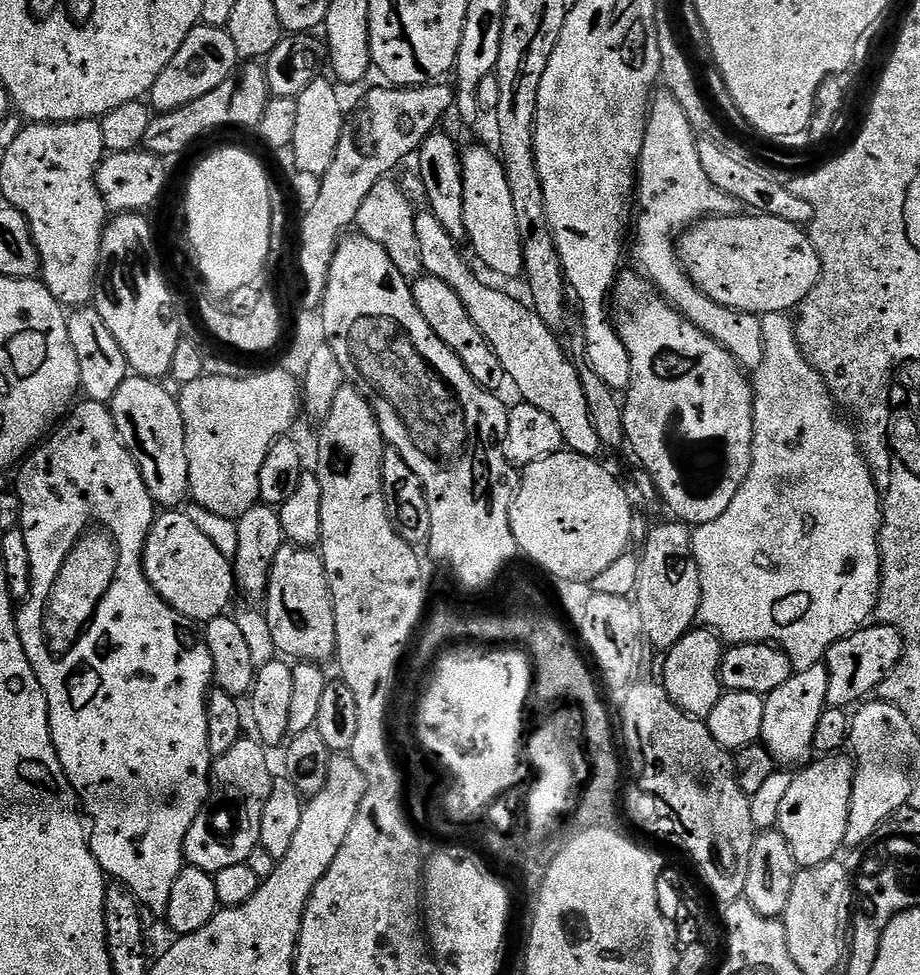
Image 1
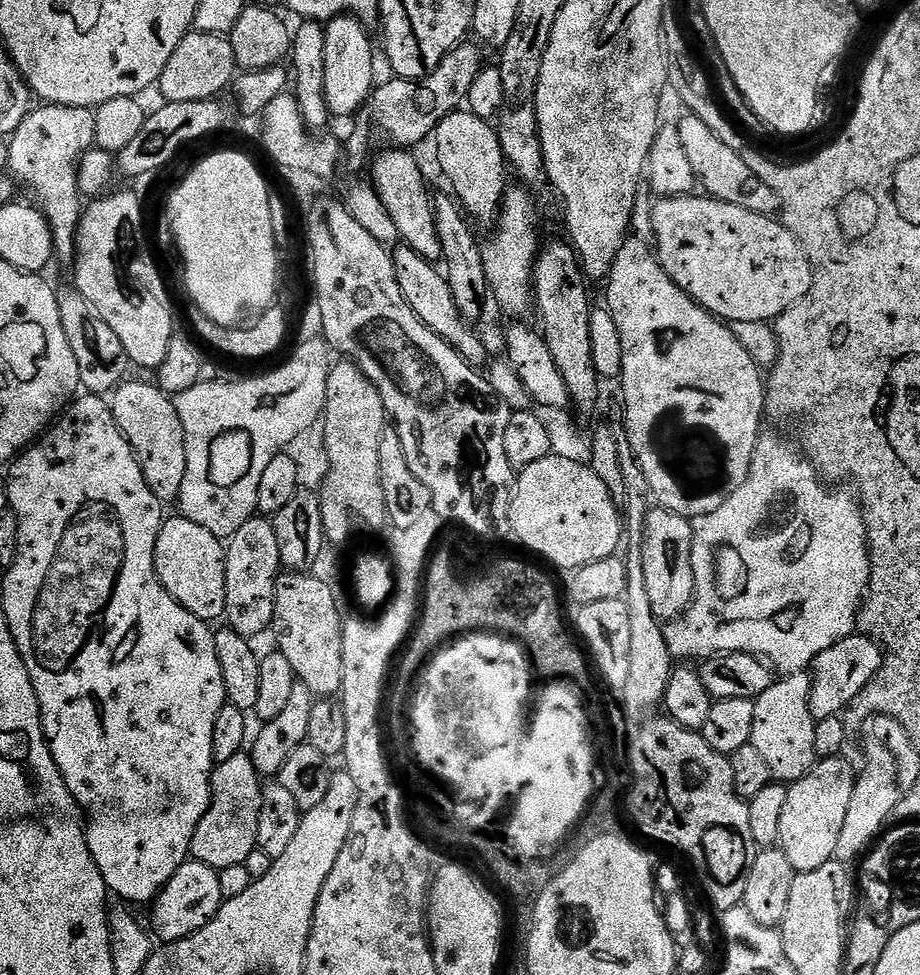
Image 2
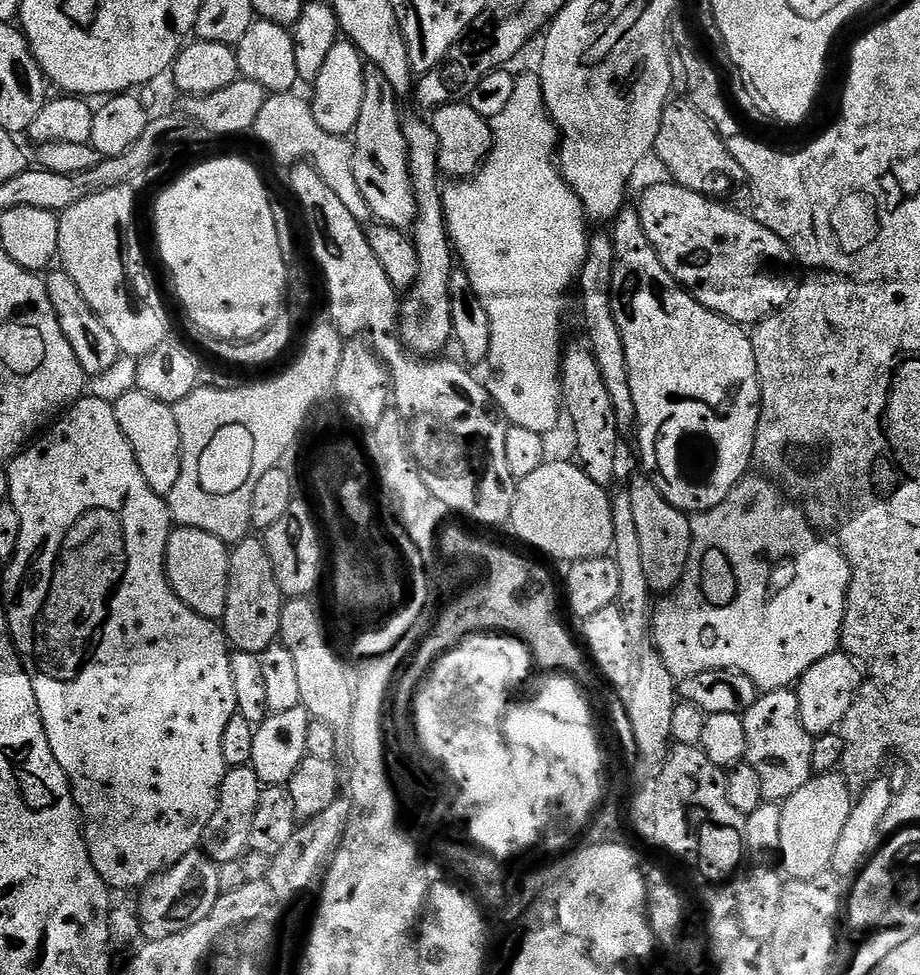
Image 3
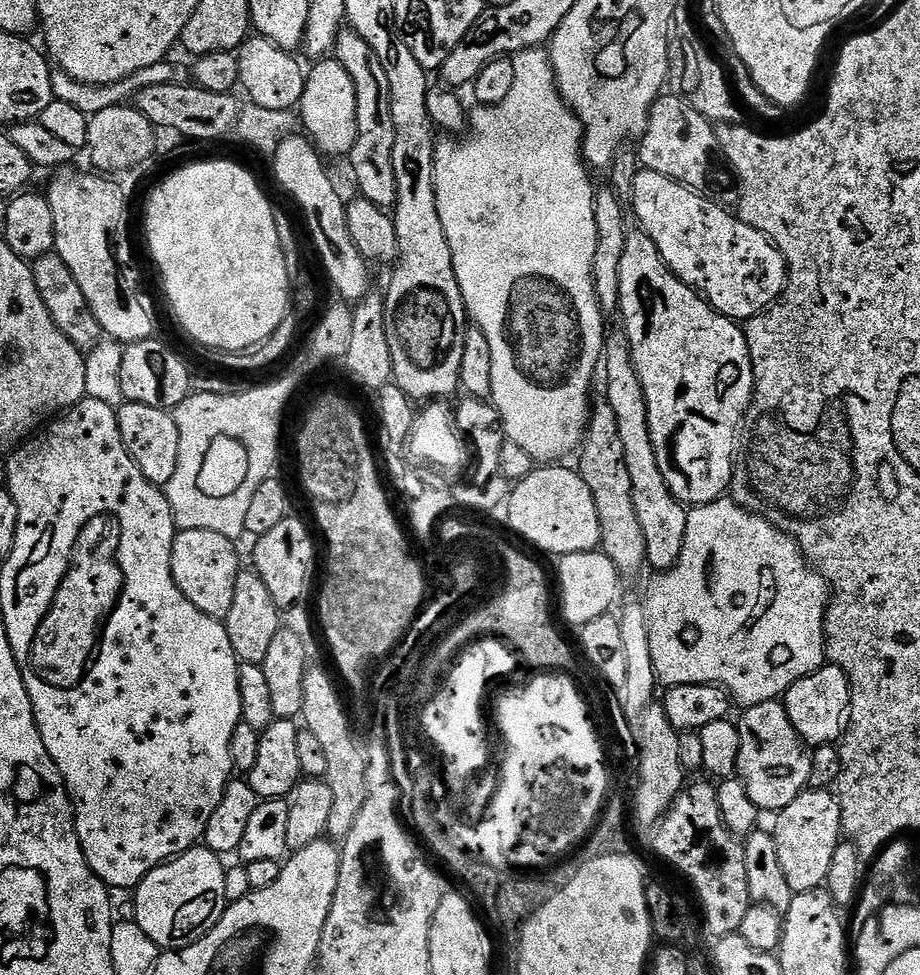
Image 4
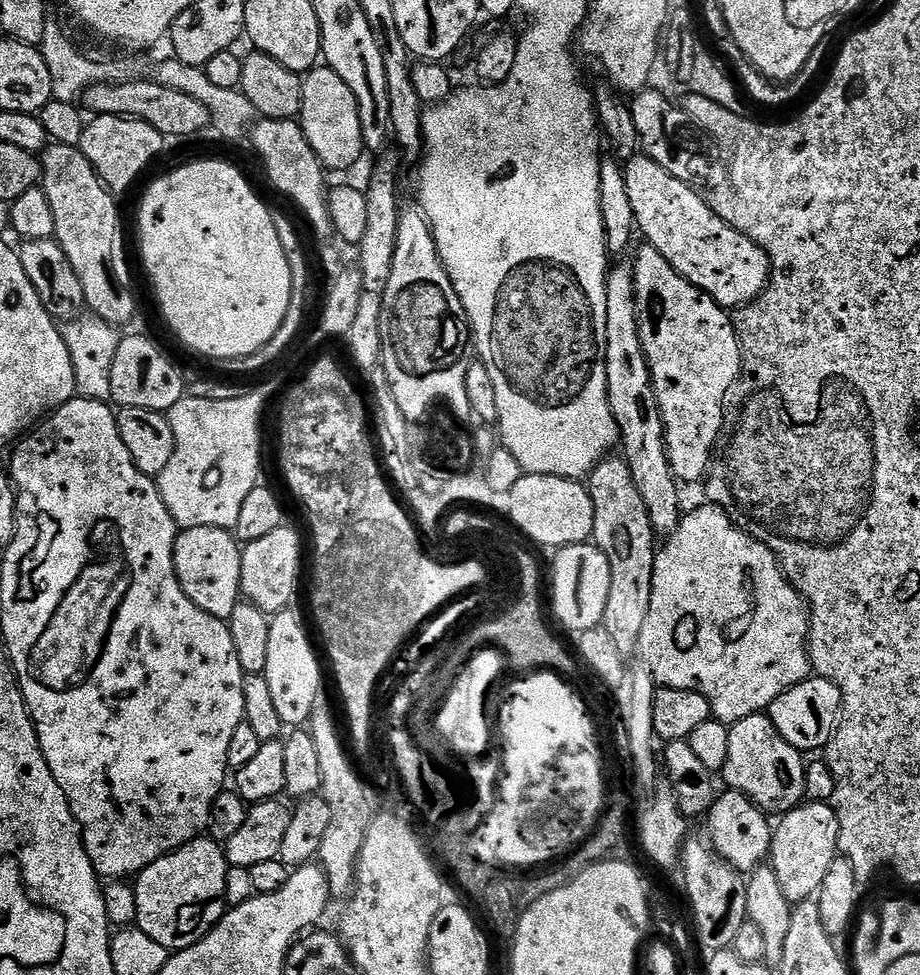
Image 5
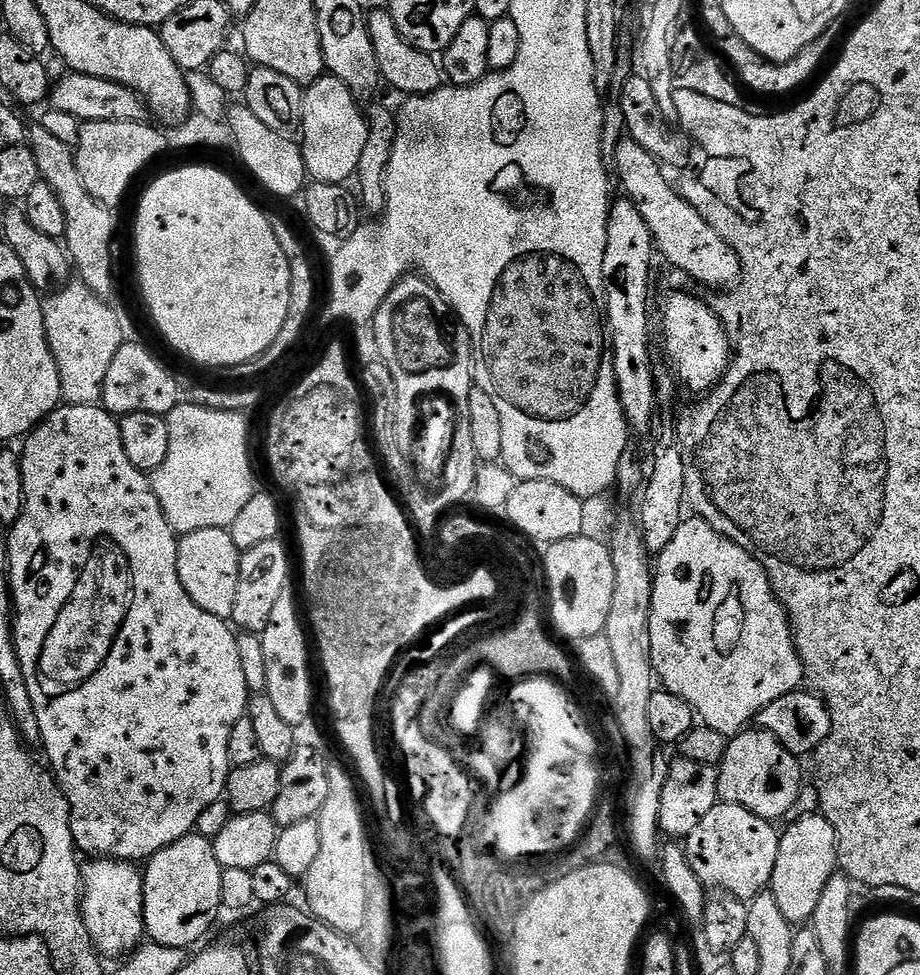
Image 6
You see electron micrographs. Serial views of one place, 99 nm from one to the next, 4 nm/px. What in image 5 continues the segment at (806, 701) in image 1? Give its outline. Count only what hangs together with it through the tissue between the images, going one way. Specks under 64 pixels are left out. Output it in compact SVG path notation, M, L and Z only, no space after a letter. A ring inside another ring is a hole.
M767 714L742 718L728 729L730 754L726 754L726 766L722 773L727 787L742 793L766 814L783 814L800 807L804 800L805 757L774 726Z

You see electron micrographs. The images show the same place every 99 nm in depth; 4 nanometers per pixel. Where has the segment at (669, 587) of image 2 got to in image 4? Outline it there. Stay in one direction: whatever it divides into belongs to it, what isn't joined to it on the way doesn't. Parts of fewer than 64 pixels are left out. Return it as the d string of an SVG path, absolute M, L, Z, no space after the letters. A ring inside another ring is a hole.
M623 331L609 335L604 341L602 357L602 376L608 379L608 390L604 398L608 401L618 420L618 434L625 447L626 468L630 473L631 494L634 495L634 508L646 538L647 567L656 568L657 573L667 572L678 562L682 554L682 542L686 538L686 522L689 509L676 499L675 494L666 486L662 470L658 470L658 458L650 440L649 411L646 410L645 394L638 382L638 374L632 361L632 347Z

